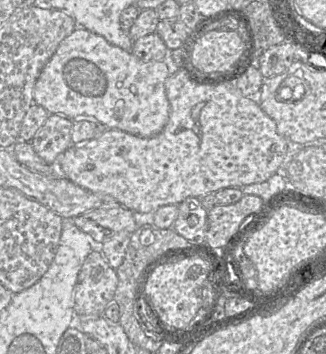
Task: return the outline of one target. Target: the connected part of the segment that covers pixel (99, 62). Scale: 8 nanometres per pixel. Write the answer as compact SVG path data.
M77 27L59 44L43 67L33 90L33 103L44 107L49 114L69 119L90 116L108 129L119 129L141 137L159 134L169 121L170 103L165 91L169 70L164 61L142 61L132 52L110 44L102 36Z

